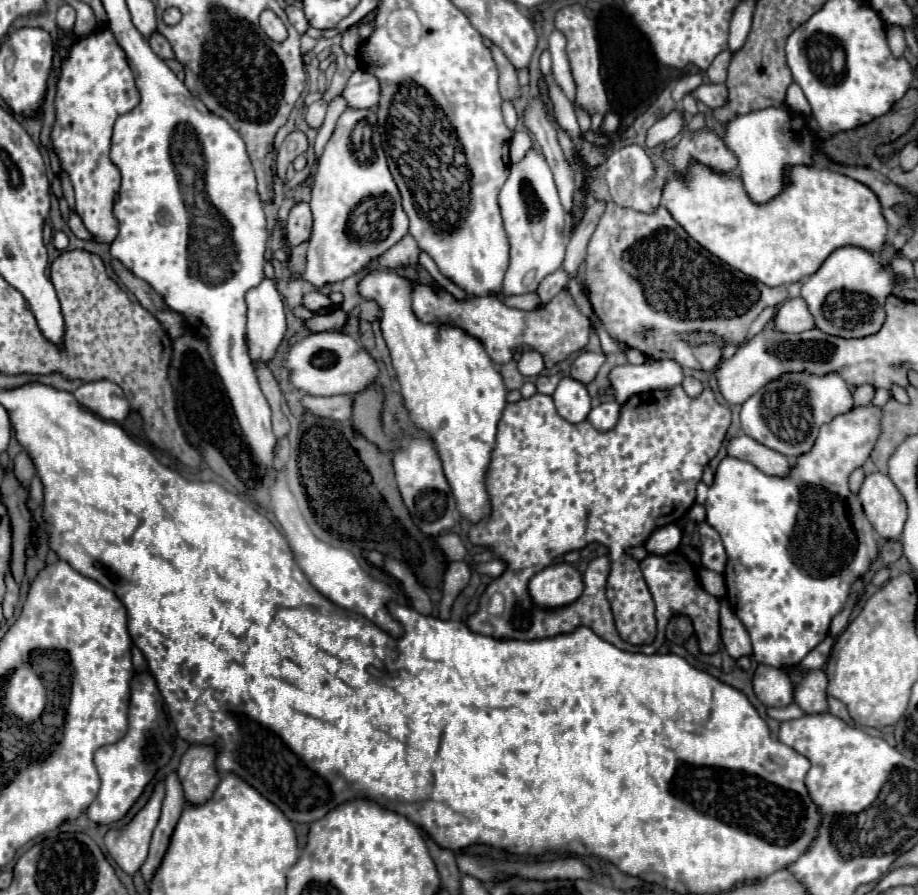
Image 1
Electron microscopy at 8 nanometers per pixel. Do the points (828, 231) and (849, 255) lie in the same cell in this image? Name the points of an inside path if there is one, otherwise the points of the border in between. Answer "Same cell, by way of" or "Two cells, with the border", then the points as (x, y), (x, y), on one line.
Two cells, with the border (800, 283), (806, 277), (815, 274), (821, 267), (821, 264), (829, 257), (829, 254), (837, 248), (851, 245), (865, 248), (869, 252), (878, 253)

